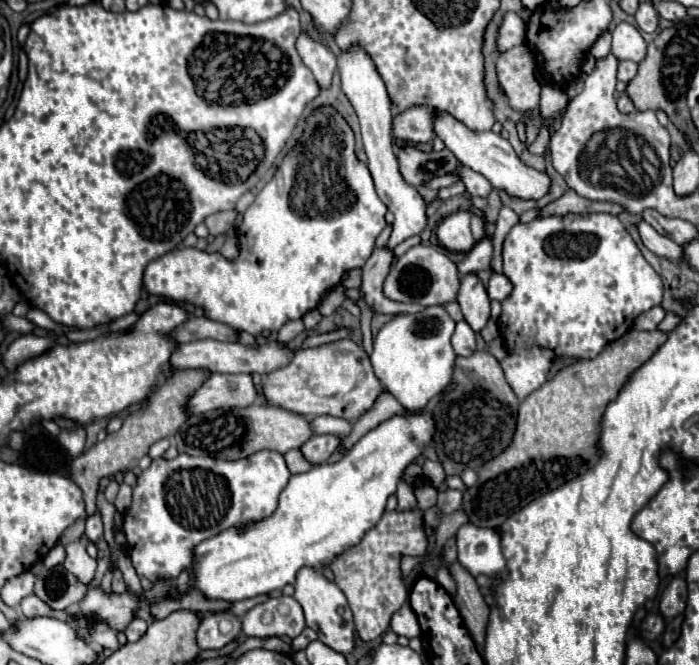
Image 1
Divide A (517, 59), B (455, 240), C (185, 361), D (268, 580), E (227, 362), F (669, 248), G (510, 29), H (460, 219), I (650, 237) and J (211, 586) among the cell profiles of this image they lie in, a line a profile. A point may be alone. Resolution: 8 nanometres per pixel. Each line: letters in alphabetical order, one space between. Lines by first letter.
A
B H
C E
D J
F I
G

